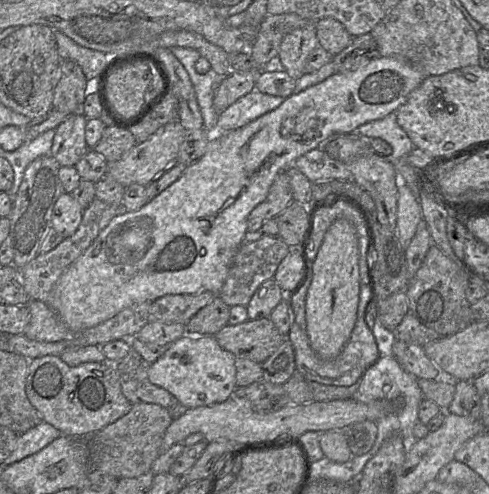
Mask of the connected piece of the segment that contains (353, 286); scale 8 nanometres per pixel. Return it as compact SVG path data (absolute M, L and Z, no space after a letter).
M346 219L335 220L326 231L313 261L312 280L305 300L306 333L314 352L324 360L337 357L347 343L357 320L359 303L359 248L354 226Z

